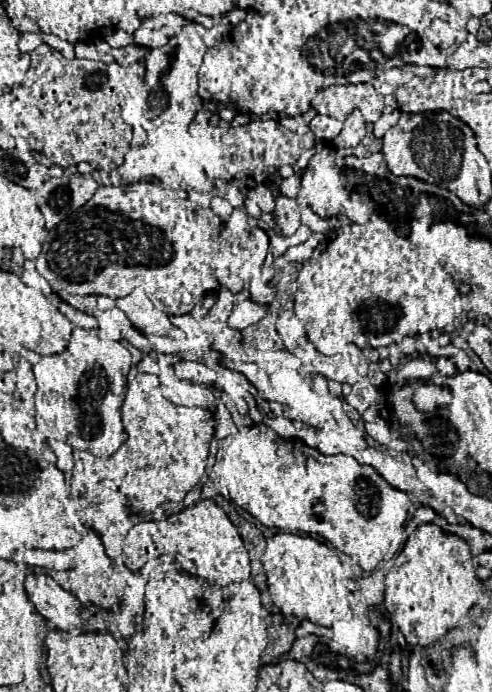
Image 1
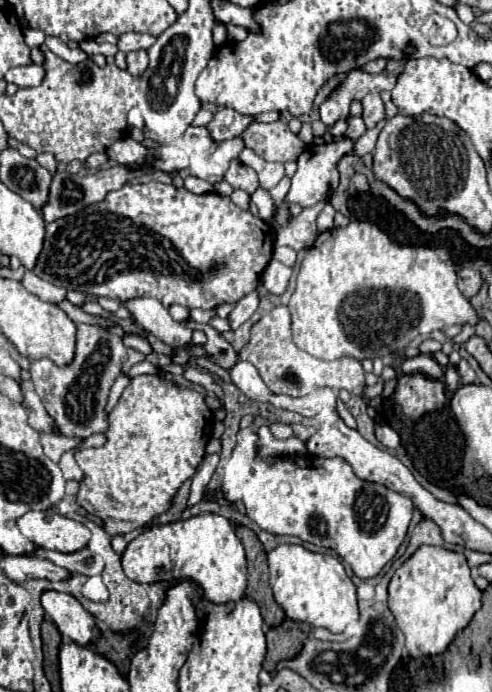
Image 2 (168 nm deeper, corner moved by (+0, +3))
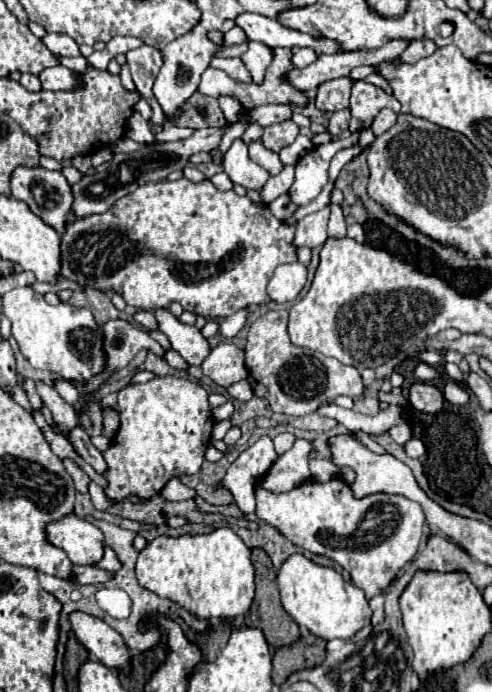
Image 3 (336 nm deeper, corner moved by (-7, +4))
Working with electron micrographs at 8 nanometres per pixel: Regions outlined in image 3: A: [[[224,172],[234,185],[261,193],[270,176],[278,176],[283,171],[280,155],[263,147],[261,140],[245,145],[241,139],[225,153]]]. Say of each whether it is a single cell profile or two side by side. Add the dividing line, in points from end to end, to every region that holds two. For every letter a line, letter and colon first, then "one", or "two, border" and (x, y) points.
A: two, border (248, 145), (247, 154), (270, 175)

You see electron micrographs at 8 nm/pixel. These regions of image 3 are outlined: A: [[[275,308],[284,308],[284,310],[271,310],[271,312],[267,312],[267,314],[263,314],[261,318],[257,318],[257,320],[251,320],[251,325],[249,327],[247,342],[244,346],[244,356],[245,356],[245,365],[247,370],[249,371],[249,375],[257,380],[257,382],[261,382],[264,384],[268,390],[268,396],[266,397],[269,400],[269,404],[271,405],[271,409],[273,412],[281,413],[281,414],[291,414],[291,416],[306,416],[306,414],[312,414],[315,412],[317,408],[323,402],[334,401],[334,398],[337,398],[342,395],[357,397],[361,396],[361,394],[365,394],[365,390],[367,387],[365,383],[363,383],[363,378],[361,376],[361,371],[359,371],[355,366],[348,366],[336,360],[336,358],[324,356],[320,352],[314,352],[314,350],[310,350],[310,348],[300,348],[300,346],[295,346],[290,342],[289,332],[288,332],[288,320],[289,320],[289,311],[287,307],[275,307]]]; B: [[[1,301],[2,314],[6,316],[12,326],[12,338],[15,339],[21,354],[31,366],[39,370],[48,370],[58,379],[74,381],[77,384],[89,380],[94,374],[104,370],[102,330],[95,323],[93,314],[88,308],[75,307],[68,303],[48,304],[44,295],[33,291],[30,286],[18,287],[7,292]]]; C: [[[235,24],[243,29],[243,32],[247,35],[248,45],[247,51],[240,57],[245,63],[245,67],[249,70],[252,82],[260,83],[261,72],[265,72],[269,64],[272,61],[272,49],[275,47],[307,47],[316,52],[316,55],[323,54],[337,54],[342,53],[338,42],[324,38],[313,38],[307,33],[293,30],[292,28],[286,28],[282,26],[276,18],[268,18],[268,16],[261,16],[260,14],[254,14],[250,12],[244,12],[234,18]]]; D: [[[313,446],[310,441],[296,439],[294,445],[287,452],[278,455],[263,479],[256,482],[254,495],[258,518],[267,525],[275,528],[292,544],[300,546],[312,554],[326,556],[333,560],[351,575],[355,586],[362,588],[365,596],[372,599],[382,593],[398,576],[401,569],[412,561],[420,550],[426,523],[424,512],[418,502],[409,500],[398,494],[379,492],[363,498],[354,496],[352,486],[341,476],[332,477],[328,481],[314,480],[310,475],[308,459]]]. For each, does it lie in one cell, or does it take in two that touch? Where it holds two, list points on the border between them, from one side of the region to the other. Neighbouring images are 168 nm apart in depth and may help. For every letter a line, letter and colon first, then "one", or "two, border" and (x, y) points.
A: one
B: one
C: two, border (248, 41), (251, 39), (260, 41), (272, 48)
D: two, border (311, 476), (291, 489), (280, 492), (266, 489), (262, 485), (262, 479)

